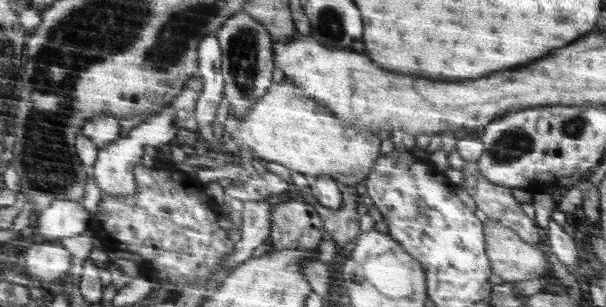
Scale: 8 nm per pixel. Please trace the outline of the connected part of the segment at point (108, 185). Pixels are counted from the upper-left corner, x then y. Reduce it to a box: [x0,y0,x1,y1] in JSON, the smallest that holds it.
[89,73,202,198]

